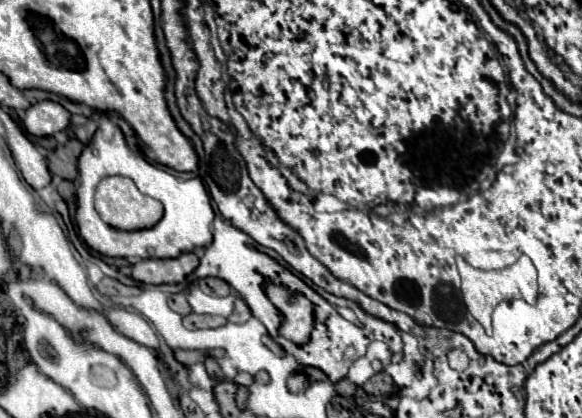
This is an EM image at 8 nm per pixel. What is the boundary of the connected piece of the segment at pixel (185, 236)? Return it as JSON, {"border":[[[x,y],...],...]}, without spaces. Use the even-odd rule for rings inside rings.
{"border":[[[101,131],[95,133],[93,141],[83,149],[79,157],[79,177],[81,185],[77,187],[77,227],[85,243],[101,255],[107,257],[145,257],[145,259],[165,259],[177,257],[185,251],[201,251],[213,239],[213,219],[215,213],[211,209],[211,199],[199,177],[195,179],[177,179],[171,173],[163,171],[149,163],[141,153],[133,151],[123,133],[115,133],[111,139],[103,137]],[[107,175],[131,175],[135,185],[143,195],[151,195],[163,203],[163,219],[155,223],[155,227],[143,231],[115,231],[115,227],[107,227],[99,215],[95,215],[95,183],[99,179],[107,179]]]}

